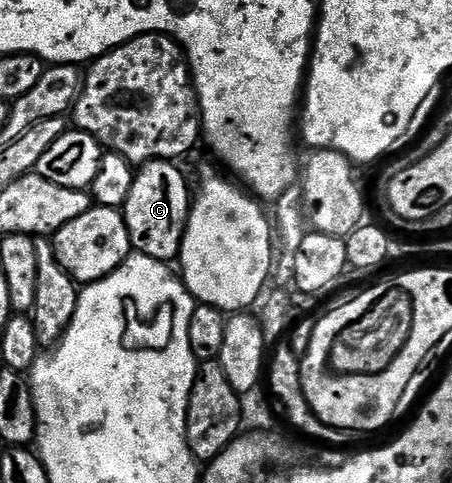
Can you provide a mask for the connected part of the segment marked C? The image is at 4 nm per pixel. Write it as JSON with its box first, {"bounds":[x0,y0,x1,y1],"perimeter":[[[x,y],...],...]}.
{"bounds":[123,160,191,262],"perimeter":[[[151,160],[140,165],[134,175],[131,194],[127,194],[123,205],[134,253],[166,262],[176,261],[180,257],[181,243],[189,221],[191,184],[189,188],[184,174],[177,167],[172,160]]]}

